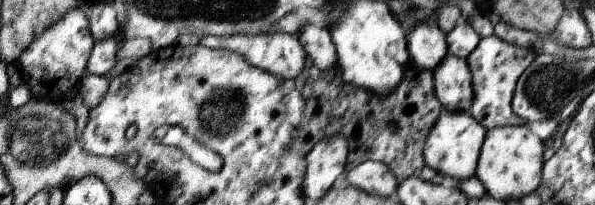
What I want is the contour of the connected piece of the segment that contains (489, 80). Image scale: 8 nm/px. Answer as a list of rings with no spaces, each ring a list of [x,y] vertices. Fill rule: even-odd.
[[[493,34],[480,39],[479,46],[466,60],[472,72],[472,87],[475,89],[475,99],[469,110],[472,116],[487,130],[527,124],[527,121],[513,112],[512,98],[519,76],[535,60],[535,54],[517,45],[509,44]]]

